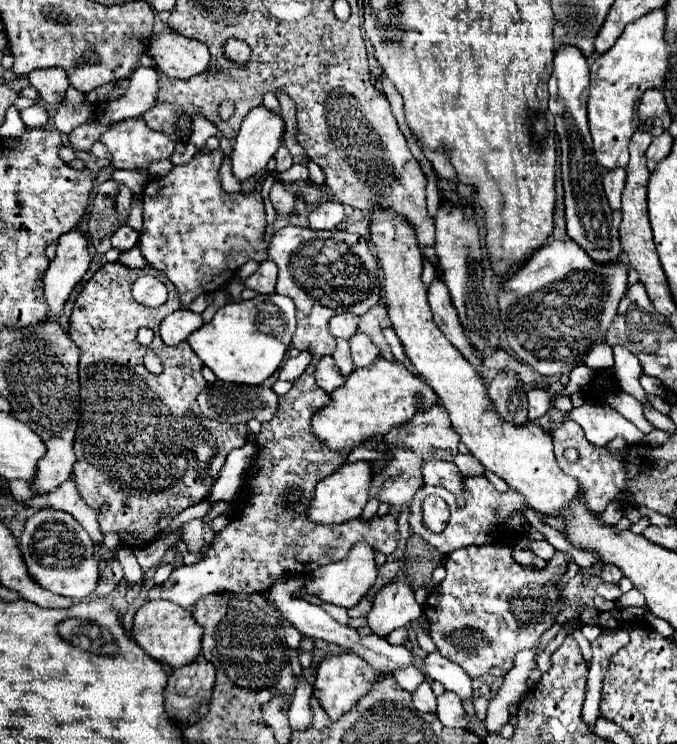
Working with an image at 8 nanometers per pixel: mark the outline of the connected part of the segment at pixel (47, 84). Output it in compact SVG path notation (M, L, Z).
M48 68L36 70L28 74L30 84L40 92L40 98L46 104L58 104L64 98L68 84L68 74L62 68Z

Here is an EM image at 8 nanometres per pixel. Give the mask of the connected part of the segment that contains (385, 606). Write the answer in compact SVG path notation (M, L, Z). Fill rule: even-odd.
M400 578L398 582L388 584L376 594L374 606L366 618L372 634L386 638L392 630L408 626L414 618L420 616L422 616L422 606L414 600L408 580Z

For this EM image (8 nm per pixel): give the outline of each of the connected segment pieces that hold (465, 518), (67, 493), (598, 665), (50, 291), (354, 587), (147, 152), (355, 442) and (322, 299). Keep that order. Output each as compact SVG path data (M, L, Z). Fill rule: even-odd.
M464 476L464 498L466 498L466 506L460 508L456 506L456 496L452 496L452 492L448 492L446 488L436 488L436 486L424 486L420 488L420 492L416 492L412 506L410 506L410 516L408 516L408 524L412 534L424 538L428 544L432 544L438 552L442 554L450 554L458 548L464 546L484 546L484 544L496 544L496 538L502 538L506 544L514 542L516 536L512 536L514 532L508 528L508 520L512 514L520 514L524 516L524 512L530 508L530 504L524 500L524 496L516 494L516 490L508 490L504 494L500 494L486 476ZM426 494L438 494L446 500L448 508L450 508L450 520L448 526L442 534L434 534L428 528L424 528L422 524L422 516L420 516L420 504L424 500Z
M68 480L64 482L58 490L54 492L48 492L48 494L40 494L38 496L38 502L30 500L28 506L32 508L42 508L42 506L52 506L56 510L62 510L62 512L68 512L72 514L84 528L86 532L90 534L90 538L100 544L100 548L104 548L104 560L112 560L116 556L114 550L106 548L104 546L104 534L100 532L100 526L98 526L98 520L96 520L96 510L88 508L84 504L84 500L80 498L78 490L76 490L76 484L74 480Z
M614 630L608 634L600 634L594 642L592 642L592 666L590 666L590 674L588 674L588 690L586 690L586 702L584 702L584 722L588 726L596 724L596 718L600 714L598 704L600 704L600 694L602 694L602 678L608 670L608 660L624 646L628 644L630 636L626 630Z
M80 228L64 232L64 236L58 238L56 258L50 262L42 280L50 316L58 316L62 312L64 302L68 300L78 280L82 280L88 266L90 254L84 232Z
M360 542L350 548L346 560L332 562L328 566L320 566L318 570L314 570L312 576L306 580L306 590L316 598L320 598L322 602L330 602L342 608L352 608L360 602L362 596L368 594L368 590L376 582L376 576L378 576L378 566L374 560L374 548L368 546L366 542Z
M128 118L122 122L116 122L110 126L108 132L102 134L100 142L112 152L112 166L122 170L134 170L134 168L146 168L152 160L168 160L174 152L174 144L178 140L184 140L188 132L180 128L180 136L166 136L162 132L152 132L142 118Z
M378 358L368 368L356 368L346 378L346 384L332 394L332 402L328 406L320 408L320 412L314 414L314 418L312 418L312 432L330 450L334 450L334 452L352 452L364 440L376 438L376 436L384 436L384 432L390 432L390 428L406 424L408 420L412 420L412 416L416 416L416 412L420 412L420 408L432 408L436 404L438 404L436 392L414 370L410 370L402 362L388 362L384 358Z
M286 226L278 230L268 248L268 258L278 266L276 292L292 298L296 304L298 328L292 346L310 352L312 360L330 356L336 338L328 332L328 320L340 312L364 314L380 302L382 276L368 240L346 230L312 230Z

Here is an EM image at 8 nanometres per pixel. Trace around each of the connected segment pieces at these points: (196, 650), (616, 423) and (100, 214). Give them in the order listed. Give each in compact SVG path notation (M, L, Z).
M152 600L146 602L134 616L132 624L132 638L146 650L148 656L156 658L158 662L170 664L172 668L190 664L200 654L200 640L202 640L202 626L192 618L186 608L166 600Z
M584 402L580 408L574 408L568 416L582 426L586 440L598 448L606 446L616 436L626 438L628 444L644 444L646 442L646 436L632 422L628 422L620 412L610 408L608 404Z
M114 180L96 186L92 212L88 216L88 236L98 252L108 252L112 248L110 236L128 220L132 192Z

